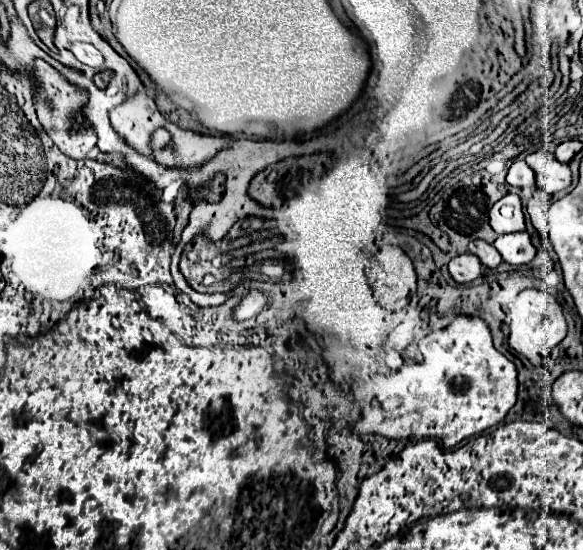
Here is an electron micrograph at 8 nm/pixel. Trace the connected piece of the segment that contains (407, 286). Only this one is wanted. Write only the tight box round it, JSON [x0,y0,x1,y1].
[366,247,416,311]

